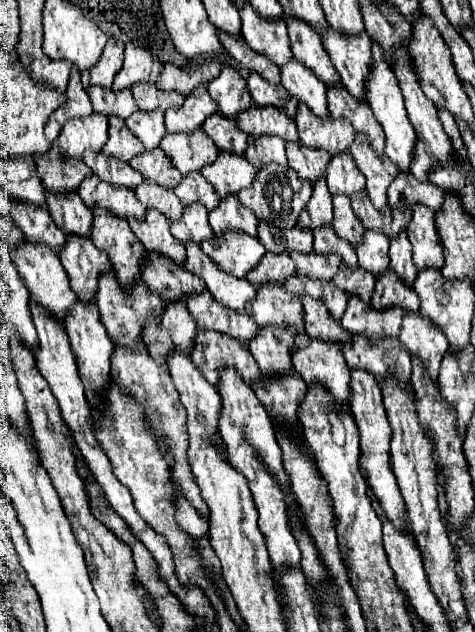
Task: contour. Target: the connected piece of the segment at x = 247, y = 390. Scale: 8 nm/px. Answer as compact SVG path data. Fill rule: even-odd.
M225 366L219 372L219 382L217 382L217 392L221 396L221 412L219 412L219 434L223 438L223 442L227 444L227 452L229 452L229 462L235 470L239 470L239 474L243 474L249 482L249 490L253 492L253 500L259 512L259 528L267 540L267 548L269 548L269 556L275 568L275 578L279 576L279 570L283 570L283 566L299 566L299 546L291 534L289 528L289 516L287 516L287 504L285 504L285 496L293 502L295 496L291 492L291 488L287 488L287 494L283 494L283 490L279 490L281 486L289 486L287 484L287 474L283 474L283 464L281 464L281 450L279 444L275 442L275 428L273 428L273 420L269 416L269 412L265 410L265 406L259 402L259 398L255 396L255 392L251 390L251 386L241 378L241 374L233 368L233 366Z

